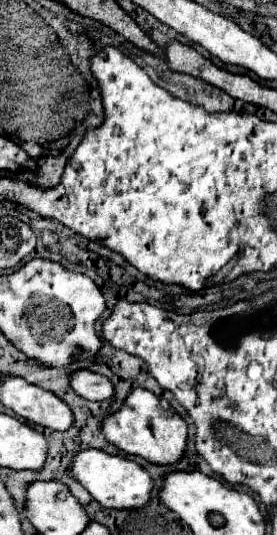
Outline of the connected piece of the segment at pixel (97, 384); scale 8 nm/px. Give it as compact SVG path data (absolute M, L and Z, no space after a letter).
M78 370L72 374L70 386L74 392L78 392L82 398L86 400L96 400L96 402L104 402L114 398L116 390L110 378L100 376L96 372L90 370Z

